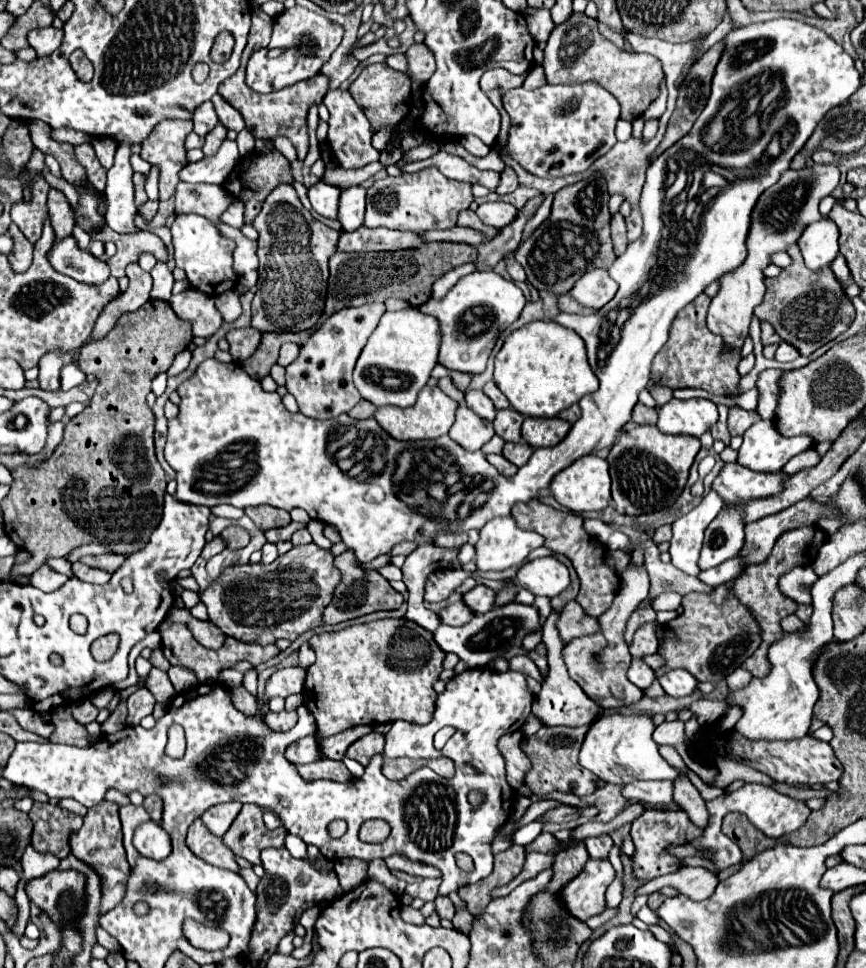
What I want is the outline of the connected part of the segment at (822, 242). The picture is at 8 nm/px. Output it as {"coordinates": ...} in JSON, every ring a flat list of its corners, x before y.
{"coordinates":[[834,195,824,197,820,201,822,219,808,225,798,241,806,267,812,271,828,267,834,261,834,257,838,255,838,227,832,225,832,221,826,219,826,215,830,213,830,209,836,203,844,203,844,201,846,201,846,197,834,197]]}

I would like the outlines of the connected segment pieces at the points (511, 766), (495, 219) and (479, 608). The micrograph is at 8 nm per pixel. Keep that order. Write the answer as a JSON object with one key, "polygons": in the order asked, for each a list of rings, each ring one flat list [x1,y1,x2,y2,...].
{"polygons":[[[506,733,502,737,502,757,506,761,506,779,512,789,518,789,524,783,524,775,530,769,530,759,520,749,522,733]],[[494,201,494,203,482,203,478,205,476,209,476,215,480,217,480,221,484,225,490,225,490,227,496,227,496,229,502,229,506,227,514,217,516,217,518,209,510,203,502,203,502,201]],[[478,583,474,589,470,589,468,593,464,593,464,603,474,611,474,613,486,613,494,607,494,597,496,591]]]}

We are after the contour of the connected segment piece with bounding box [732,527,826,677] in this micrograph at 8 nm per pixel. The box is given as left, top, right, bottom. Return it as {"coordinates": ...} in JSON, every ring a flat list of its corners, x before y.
{"coordinates":[[802,527,802,529,792,529,786,531,778,537,770,557,758,565,748,565,746,571,734,579,732,583,732,593,736,595,736,599,746,605,754,617,758,619,760,627,762,627,762,645,760,649,756,649,756,653,752,657,748,657,740,667,750,671,754,677,766,677,772,669,770,661,768,661,768,649,772,643,776,643,780,639,780,619,784,619,786,615,792,615,796,611,796,603,792,599,788,599,786,595,780,593,778,589,778,577,788,571,794,565,810,565,814,561,816,551,822,547,822,543,826,541,826,533,818,527]]}

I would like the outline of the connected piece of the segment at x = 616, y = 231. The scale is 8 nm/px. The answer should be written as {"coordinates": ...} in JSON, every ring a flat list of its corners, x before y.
{"coordinates":[[620,213,612,215,610,221,611,238,613,242,613,250,618,257,622,254,622,248,626,248,626,244,622,244,622,241,627,241,627,228,624,221,624,217]]}

